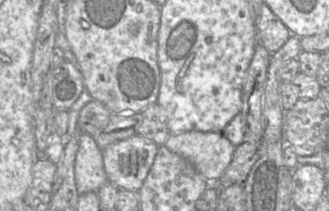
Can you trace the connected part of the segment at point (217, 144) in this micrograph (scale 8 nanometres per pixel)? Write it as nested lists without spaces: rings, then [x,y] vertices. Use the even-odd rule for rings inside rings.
[[[201,131],[171,134],[164,145],[188,159],[211,183],[216,183],[226,171],[236,148],[223,132]]]

